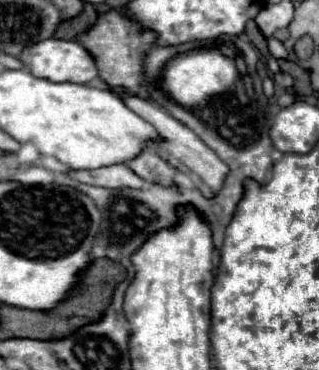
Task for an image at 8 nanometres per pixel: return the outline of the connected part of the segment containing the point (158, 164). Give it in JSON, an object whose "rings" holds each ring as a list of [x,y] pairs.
{"rings":[[[141,150],[141,154],[129,160],[127,166],[147,182],[157,182],[161,186],[169,186],[169,182],[173,182],[173,170],[167,166],[165,160],[153,154],[153,150]]]}

